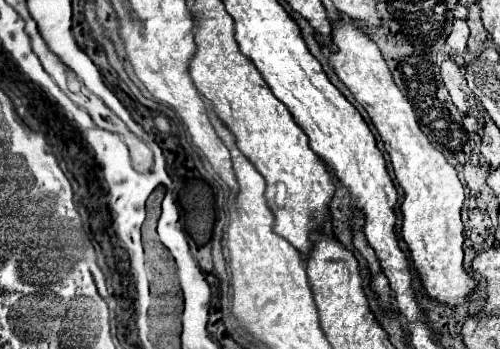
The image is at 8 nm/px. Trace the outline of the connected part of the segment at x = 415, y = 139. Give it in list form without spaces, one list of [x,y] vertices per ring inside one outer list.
[[[348,18],[332,22],[332,40],[338,46],[338,52],[334,52],[330,56],[330,62],[334,64],[338,78],[348,86],[348,90],[354,94],[354,98],[368,112],[372,124],[376,126],[376,130],[384,142],[386,152],[390,154],[394,176],[396,176],[400,188],[404,190],[404,200],[400,206],[400,210],[402,210],[402,238],[406,240],[406,244],[410,248],[410,258],[414,262],[414,268],[416,268],[420,280],[422,280],[422,286],[424,286],[426,294],[430,296],[430,300],[436,300],[448,308],[456,308],[456,306],[468,302],[468,298],[472,296],[472,292],[478,284],[478,280],[472,278],[462,268],[462,260],[464,260],[464,250],[462,250],[464,224],[460,220],[460,208],[464,202],[462,182],[458,180],[454,166],[448,164],[448,160],[444,158],[442,152],[434,150],[428,136],[420,130],[420,124],[414,116],[414,110],[412,110],[410,102],[402,96],[402,92],[396,88],[392,74],[388,70],[378,46]]]

